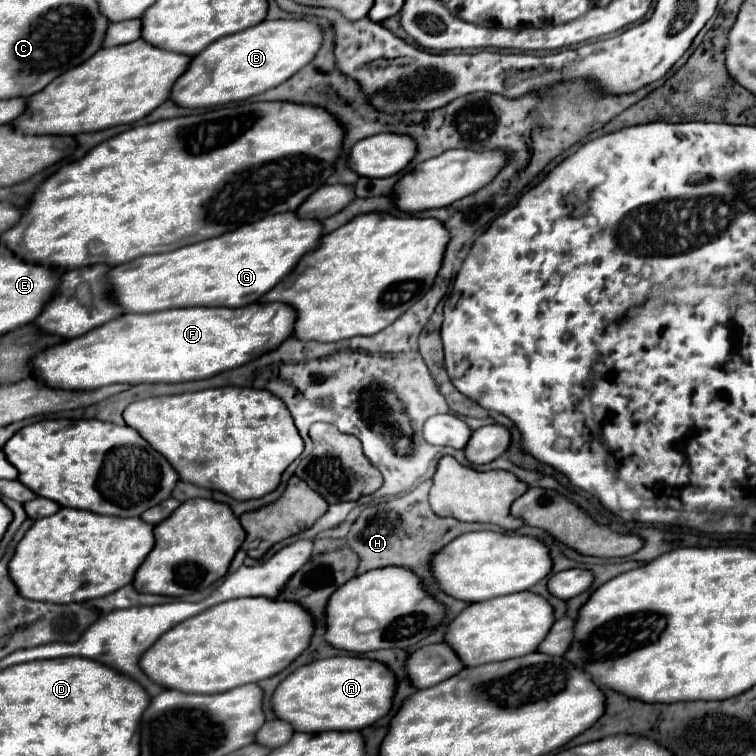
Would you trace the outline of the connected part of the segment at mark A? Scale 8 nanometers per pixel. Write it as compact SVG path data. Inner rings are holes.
M330 657L308 663L290 673L272 695L272 711L282 721L292 721L294 731L358 731L390 711L396 689L394 673L380 661L362 657Z

